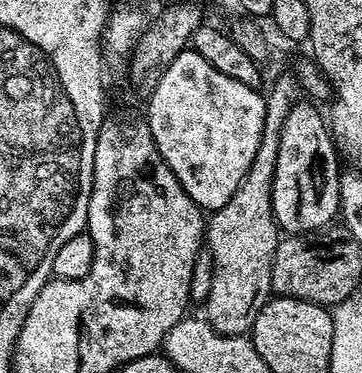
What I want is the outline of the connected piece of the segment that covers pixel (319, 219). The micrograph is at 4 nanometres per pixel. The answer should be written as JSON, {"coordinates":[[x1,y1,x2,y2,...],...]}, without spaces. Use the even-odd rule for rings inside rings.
{"coordinates":[[301,101,288,113,280,133,280,150,277,151,276,171,273,177,273,213,279,228,290,235,317,232,327,228,339,214,339,175,340,157,334,144,333,134,329,130,325,116,320,115,313,102]]}

